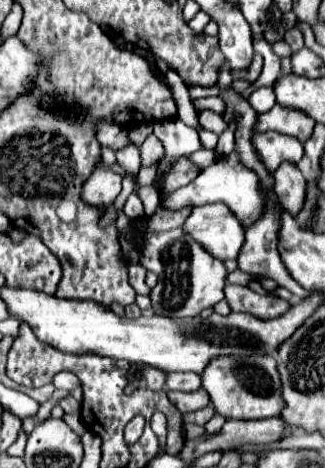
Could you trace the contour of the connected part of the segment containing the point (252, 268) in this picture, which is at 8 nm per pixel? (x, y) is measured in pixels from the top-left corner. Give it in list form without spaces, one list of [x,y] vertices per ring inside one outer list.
[[[267,191],[269,195],[269,205],[267,205],[267,215],[265,219],[259,223],[255,223],[255,227],[249,227],[249,231],[245,233],[245,243],[239,251],[239,257],[237,257],[237,267],[243,271],[243,273],[249,273],[249,275],[255,275],[255,277],[271,277],[275,279],[281,287],[289,289],[295,299],[303,299],[303,295],[307,295],[307,289],[303,289],[299,283],[295,283],[291,279],[291,275],[287,275],[287,269],[283,267],[283,261],[279,259],[279,251],[277,251],[277,233],[279,233],[279,203],[275,199],[275,193],[273,191]]]

